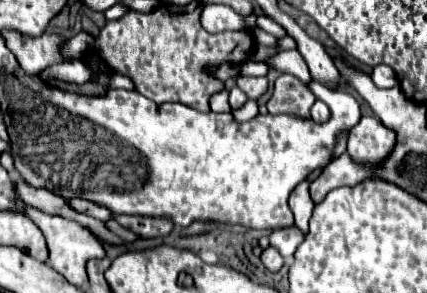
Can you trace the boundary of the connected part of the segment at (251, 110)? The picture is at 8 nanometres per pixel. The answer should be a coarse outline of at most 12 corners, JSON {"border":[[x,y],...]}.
{"border":[[248,101],[232,115],[238,121],[250,121],[258,115],[256,101]]}

